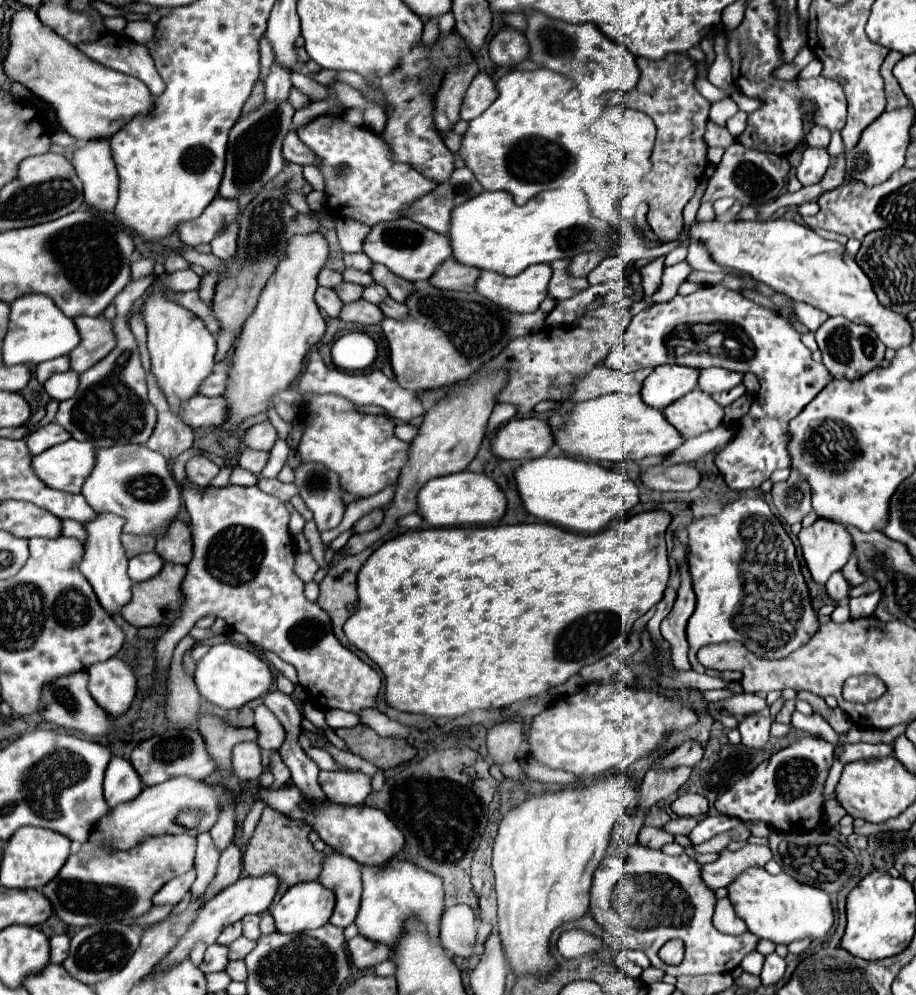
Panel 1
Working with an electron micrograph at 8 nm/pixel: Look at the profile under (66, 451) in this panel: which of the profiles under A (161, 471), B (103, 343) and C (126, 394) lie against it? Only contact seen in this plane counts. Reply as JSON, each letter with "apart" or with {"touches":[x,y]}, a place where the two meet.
{"A":{"touches":[90,471]},"B":"apart","C":{"touches":[85,441]}}

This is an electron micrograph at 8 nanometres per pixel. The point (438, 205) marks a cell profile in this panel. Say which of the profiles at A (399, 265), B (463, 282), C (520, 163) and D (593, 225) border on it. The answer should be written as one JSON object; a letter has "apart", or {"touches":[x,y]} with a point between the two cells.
{"A":{"touches":[425,226]},"B":"apart","C":{"touches":[475,177]},"D":{"touches":[458,205]}}

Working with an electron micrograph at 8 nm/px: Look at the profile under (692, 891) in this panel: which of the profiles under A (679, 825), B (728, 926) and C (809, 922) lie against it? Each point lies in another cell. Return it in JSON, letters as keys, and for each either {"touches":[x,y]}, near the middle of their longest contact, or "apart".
{"A":"apart","B":{"touches":[718,929]},"C":{"touches":[754,934]}}

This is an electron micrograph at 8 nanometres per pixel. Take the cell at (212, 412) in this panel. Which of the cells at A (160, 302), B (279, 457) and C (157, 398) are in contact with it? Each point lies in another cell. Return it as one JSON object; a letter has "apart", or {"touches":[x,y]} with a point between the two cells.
{"A":{"touches":[186,402]},"B":"apart","C":{"touches":[186,423]}}

